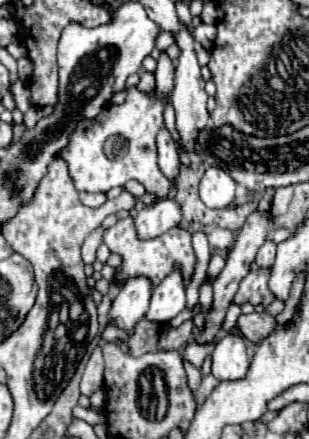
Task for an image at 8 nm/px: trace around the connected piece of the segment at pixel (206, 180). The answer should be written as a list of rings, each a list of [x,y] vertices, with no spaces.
[[[208,167],[200,181],[200,199],[210,209],[228,207],[234,201],[236,183],[234,179],[218,167]]]

